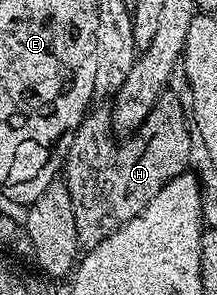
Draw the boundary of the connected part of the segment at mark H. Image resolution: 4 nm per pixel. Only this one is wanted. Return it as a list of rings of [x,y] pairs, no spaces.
[[[166,90],[161,93],[161,97],[154,104],[154,108],[146,116],[146,120],[138,126],[137,130],[132,133],[128,138],[122,139],[125,140],[122,144],[116,144],[113,141],[115,138],[115,132],[110,125],[110,113],[108,111],[96,112],[96,110],[90,111],[86,115],[85,119],[81,121],[81,124],[76,128],[72,133],[71,139],[73,141],[69,144],[69,149],[65,152],[65,173],[63,173],[63,179],[65,185],[67,186],[67,194],[71,194],[71,210],[75,214],[75,234],[77,235],[77,246],[78,249],[88,250],[99,246],[99,242],[103,242],[105,237],[109,236],[115,230],[122,228],[131,218],[135,218],[148,206],[151,202],[151,198],[155,198],[155,194],[159,194],[159,190],[163,190],[163,186],[171,178],[182,175],[186,171],[185,168],[189,164],[189,132],[191,136],[191,128],[185,125],[185,116],[187,120],[187,108],[181,105],[181,100],[176,96],[172,90]]]

